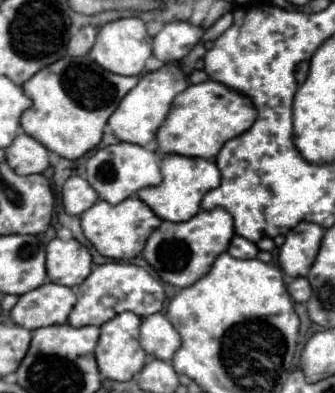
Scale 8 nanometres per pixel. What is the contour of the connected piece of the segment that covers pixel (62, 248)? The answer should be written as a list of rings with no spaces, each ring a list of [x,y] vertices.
[[[54,238],[46,246],[46,272],[54,284],[78,286],[92,272],[92,256],[76,240]]]

